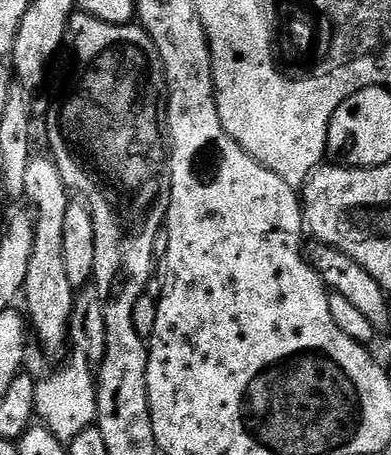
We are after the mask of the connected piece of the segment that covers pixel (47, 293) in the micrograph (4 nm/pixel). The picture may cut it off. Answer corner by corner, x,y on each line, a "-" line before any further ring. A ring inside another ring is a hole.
36,154
25,169
25,199
35,206
35,241
33,257
29,263
29,277
23,286
23,295
27,299
27,311
33,335
43,342
43,351
47,355
59,355
67,347
71,335
71,314
75,309
77,288
69,281
69,272
65,270
65,215
69,213
72,196
67,182
59,172
54,158

